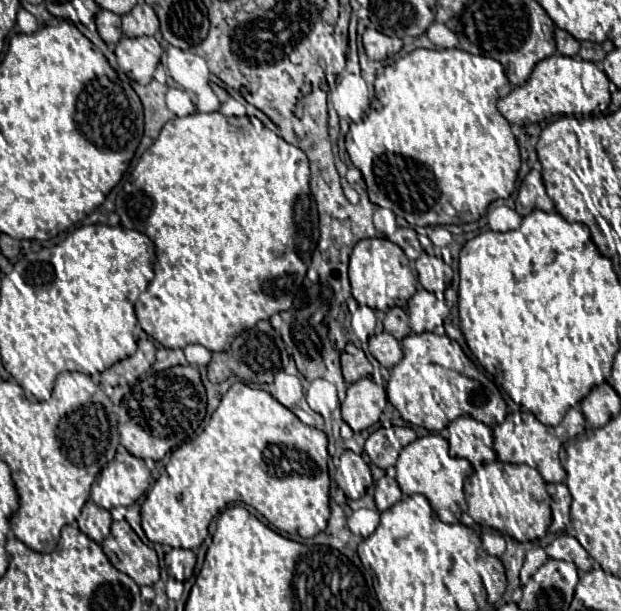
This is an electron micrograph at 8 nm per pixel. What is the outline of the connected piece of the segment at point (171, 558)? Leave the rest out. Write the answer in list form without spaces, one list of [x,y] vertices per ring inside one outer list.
[[[173,549],[165,557],[168,572],[176,580],[183,582],[192,576],[196,565],[196,556],[189,549]]]

